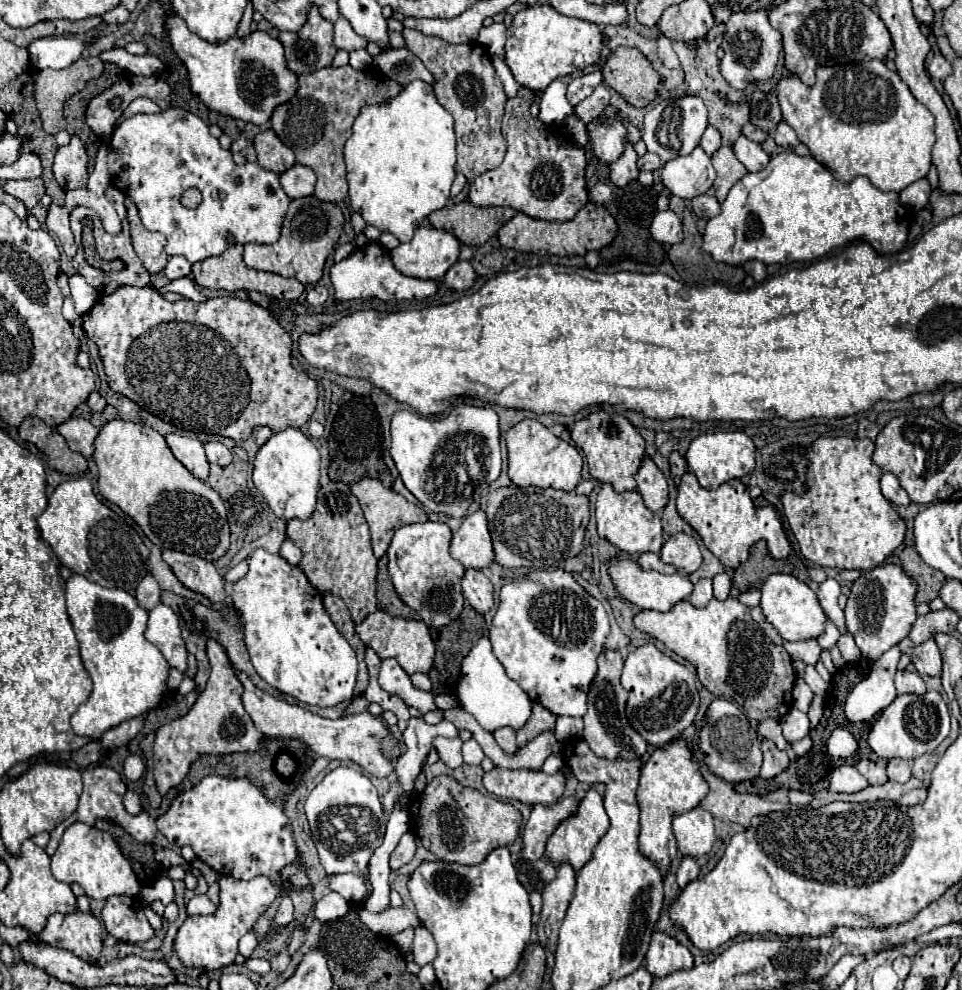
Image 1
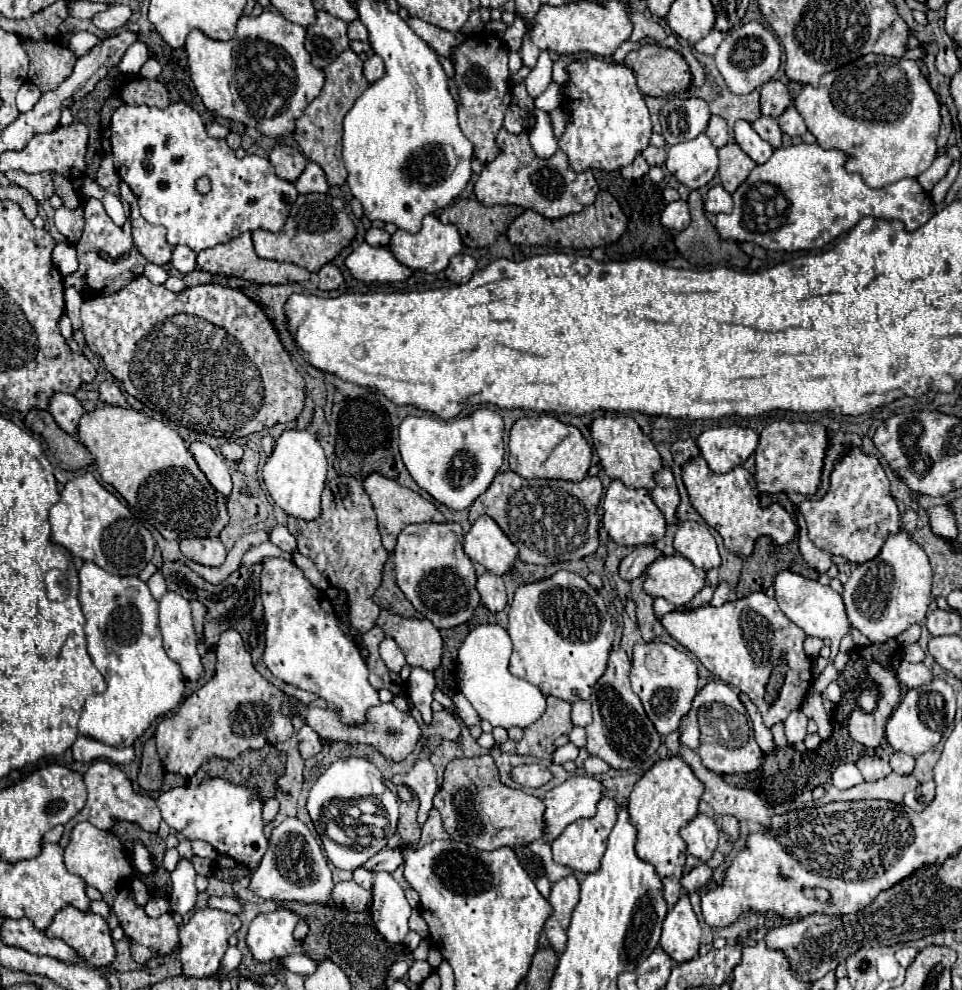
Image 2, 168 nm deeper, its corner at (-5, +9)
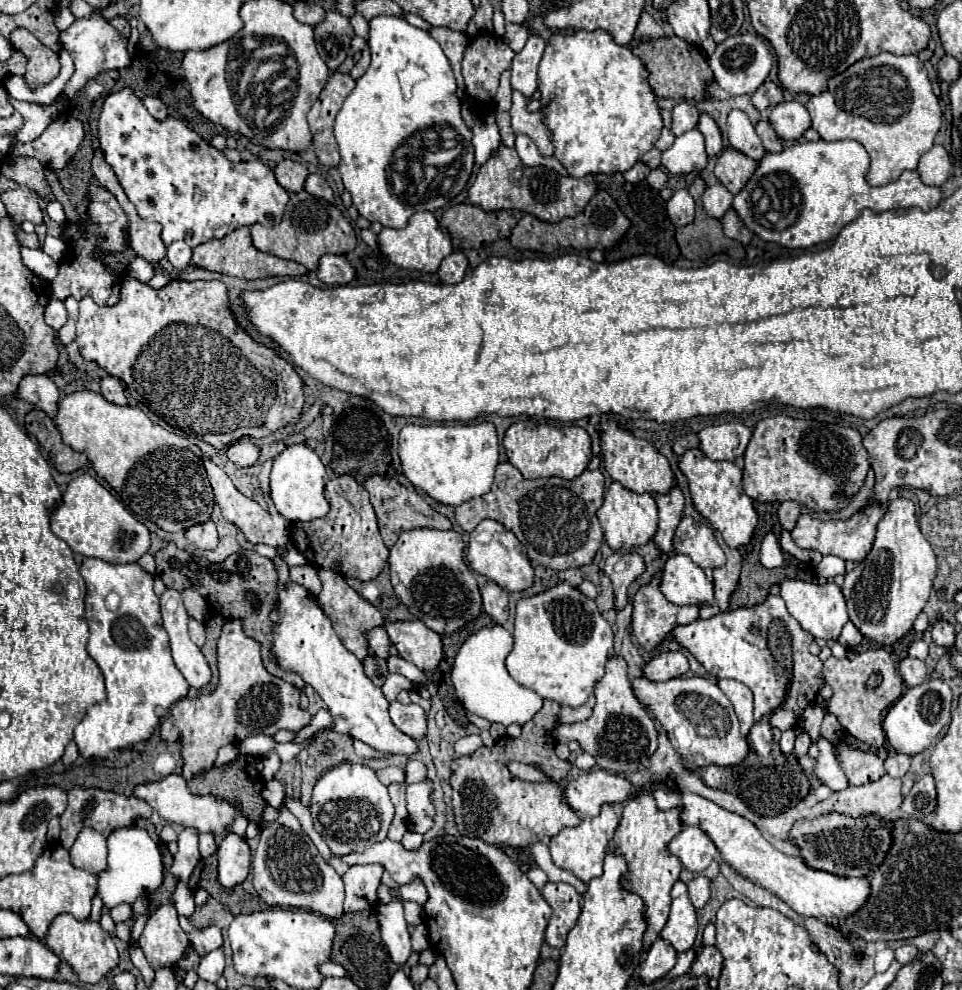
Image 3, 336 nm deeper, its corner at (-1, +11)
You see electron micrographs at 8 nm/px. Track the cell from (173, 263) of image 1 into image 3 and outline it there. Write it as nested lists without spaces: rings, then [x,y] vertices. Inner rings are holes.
[[[173,242],[167,246],[167,260],[177,270],[185,270],[191,264],[191,248],[185,242]]]

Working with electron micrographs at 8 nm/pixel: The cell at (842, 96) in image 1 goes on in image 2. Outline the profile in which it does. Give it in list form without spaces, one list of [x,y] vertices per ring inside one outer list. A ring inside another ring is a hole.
[[[867,54],[855,60],[855,68],[843,66],[825,74],[817,88],[803,86],[795,106],[809,132],[817,138],[817,144],[847,152],[847,170],[861,174],[869,188],[883,188],[901,178],[917,178],[937,156],[937,136],[941,126],[939,100],[935,100],[935,92],[931,90],[929,80],[921,74],[919,62],[915,60]]]

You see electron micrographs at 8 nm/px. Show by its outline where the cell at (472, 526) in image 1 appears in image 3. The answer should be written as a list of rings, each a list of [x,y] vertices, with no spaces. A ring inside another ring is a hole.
[[[483,520],[471,534],[469,534],[469,546],[467,546],[467,562],[469,566],[489,578],[495,584],[501,584],[507,592],[525,590],[533,584],[533,568],[529,564],[525,548],[519,544],[519,540],[509,532],[503,524],[495,520]]]

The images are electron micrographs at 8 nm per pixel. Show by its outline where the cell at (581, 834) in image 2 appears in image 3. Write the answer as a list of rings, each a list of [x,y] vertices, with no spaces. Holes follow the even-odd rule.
[[[609,804],[601,806],[601,814],[595,818],[585,818],[579,826],[571,828],[563,828],[557,836],[551,838],[549,848],[551,848],[551,858],[555,862],[555,866],[573,872],[581,882],[589,882],[595,876],[601,876],[603,872],[603,858],[605,858],[605,850],[609,846],[609,840],[613,838],[613,832],[619,824],[619,818],[615,816],[613,808]]]

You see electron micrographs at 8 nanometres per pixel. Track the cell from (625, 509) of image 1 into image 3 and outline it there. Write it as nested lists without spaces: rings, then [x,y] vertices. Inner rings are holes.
[[[613,482],[607,492],[605,492],[605,500],[603,506],[597,510],[597,518],[601,522],[603,534],[605,534],[605,542],[613,548],[613,550],[631,550],[631,548],[639,548],[645,546],[657,532],[657,506],[651,494],[637,494],[631,492],[627,488],[623,488],[619,482]]]

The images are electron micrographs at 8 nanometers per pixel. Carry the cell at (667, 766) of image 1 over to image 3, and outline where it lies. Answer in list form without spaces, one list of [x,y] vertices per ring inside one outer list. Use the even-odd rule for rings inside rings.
[[[667,776],[665,780],[657,780],[651,784],[651,790],[643,788],[637,792],[623,810],[621,822],[615,830],[615,836],[611,838],[609,850],[611,852],[621,852],[629,864],[627,878],[623,880],[623,886],[629,888],[631,892],[637,892],[645,906],[647,906],[647,932],[645,932],[645,950],[651,946],[653,940],[659,938],[661,928],[665,926],[665,920],[669,916],[669,906],[671,906],[671,888],[679,880],[681,874],[681,862],[677,856],[669,852],[669,842],[683,830],[683,820],[681,820],[681,808],[673,810],[659,810],[653,798],[653,790],[663,788],[669,792],[679,792],[675,776]]]

